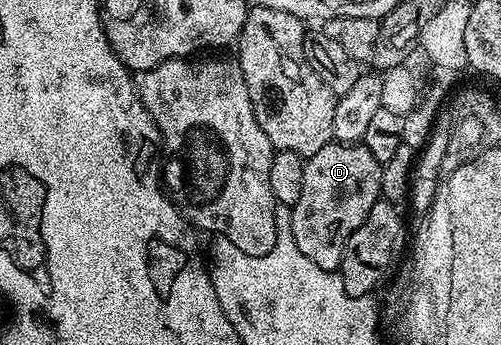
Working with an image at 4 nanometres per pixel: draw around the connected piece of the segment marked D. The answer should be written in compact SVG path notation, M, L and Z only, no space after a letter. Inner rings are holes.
M333 142L318 150L318 154L307 157L302 174L302 194L298 202L291 205L292 233L294 242L298 242L298 250L302 250L302 254L306 254L306 258L310 258L314 266L322 266L322 270L327 272L336 272L350 234L354 234L354 230L362 226L366 214L370 214L370 206L374 206L374 202L381 199L381 186L382 166L374 158L374 154L364 148L363 143Z

